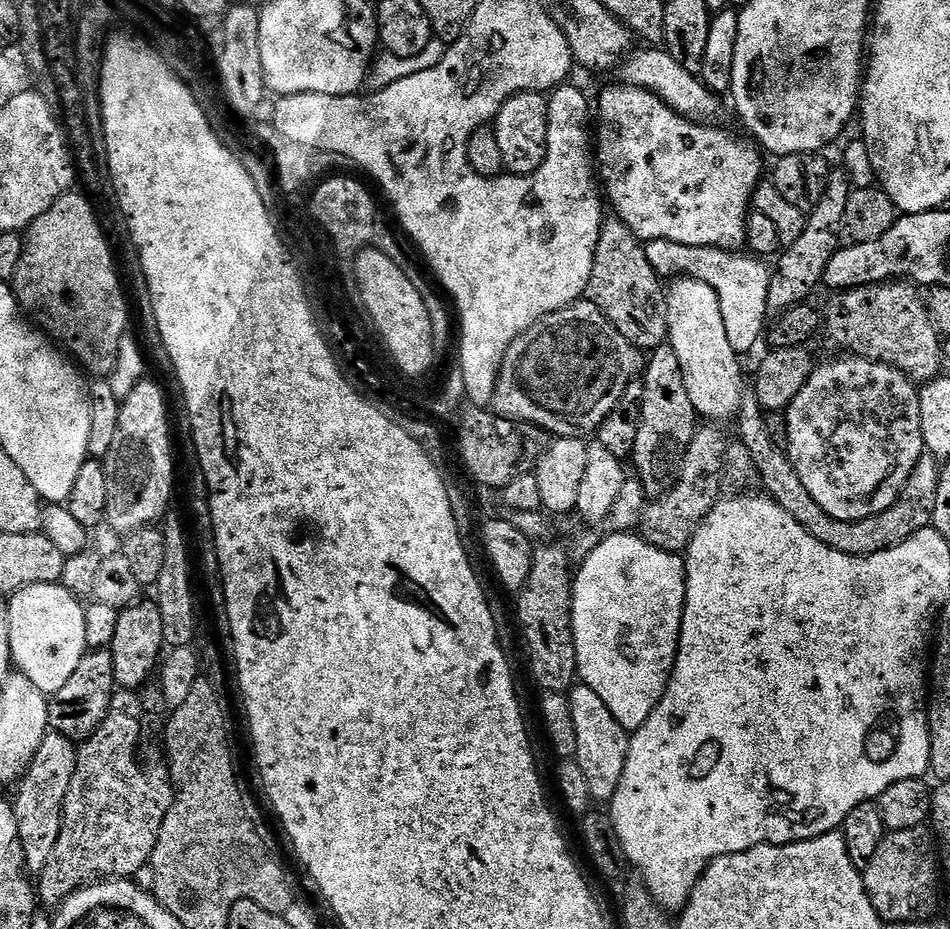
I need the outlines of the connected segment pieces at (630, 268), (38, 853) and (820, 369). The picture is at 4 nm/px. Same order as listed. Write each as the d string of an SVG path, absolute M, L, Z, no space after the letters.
M616 216L601 225L595 266L587 293L608 315L623 337L642 352L651 352L667 341L668 310L665 287L644 252L644 246L629 227Z
M55 730L49 731L47 738L38 746L38 754L33 758L28 771L19 781L20 793L14 796L14 807L18 818L18 834L22 838L24 862L32 874L46 870L50 854L58 842L60 823L64 820L64 803L70 790L70 782L76 773L78 748L71 740Z
M855 354L849 360L817 363L806 386L793 398L786 409L788 416L788 459L796 468L806 491L836 520L857 522L885 512L900 497L918 458L925 455L920 425L917 385L891 364L882 364Z

